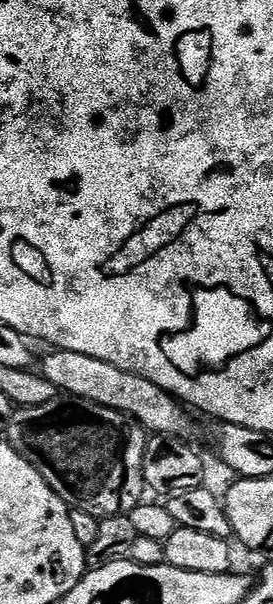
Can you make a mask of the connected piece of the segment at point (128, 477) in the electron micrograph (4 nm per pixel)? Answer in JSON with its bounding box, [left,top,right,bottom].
[28,395,148,514]

